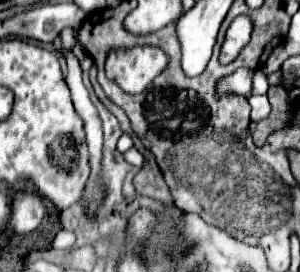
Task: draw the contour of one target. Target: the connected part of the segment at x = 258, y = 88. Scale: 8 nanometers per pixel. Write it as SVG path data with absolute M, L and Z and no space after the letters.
M257 70L255 78L253 78L253 94L267 94L267 90L269 90L267 76L261 70Z

